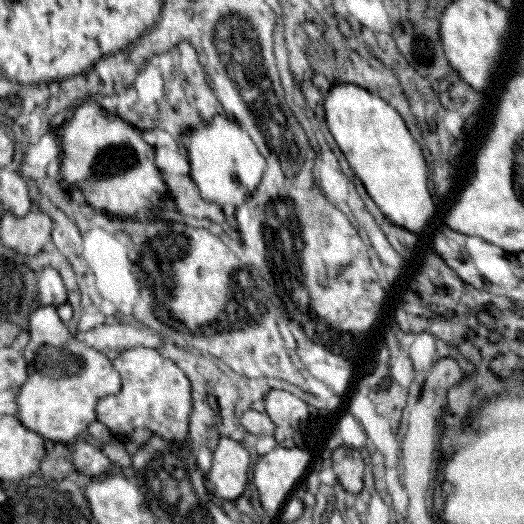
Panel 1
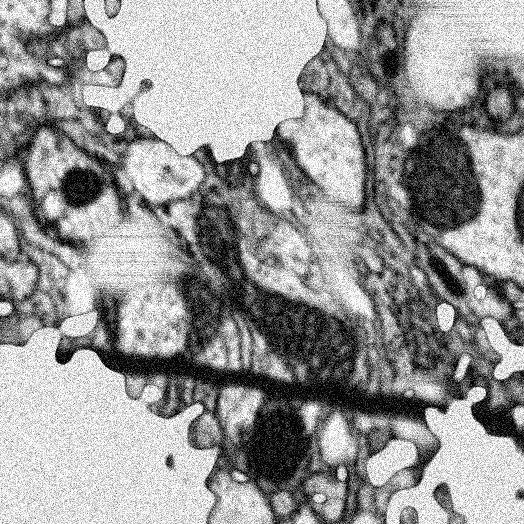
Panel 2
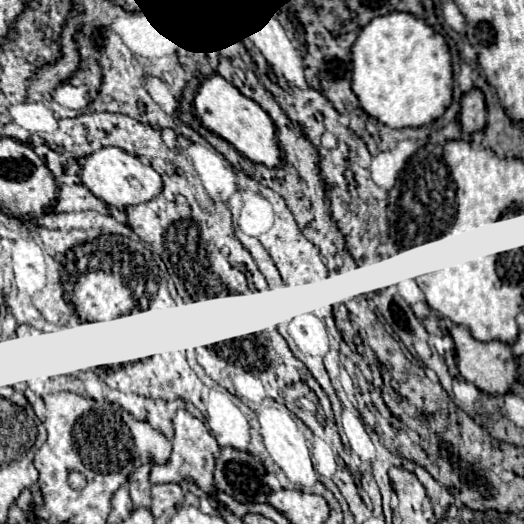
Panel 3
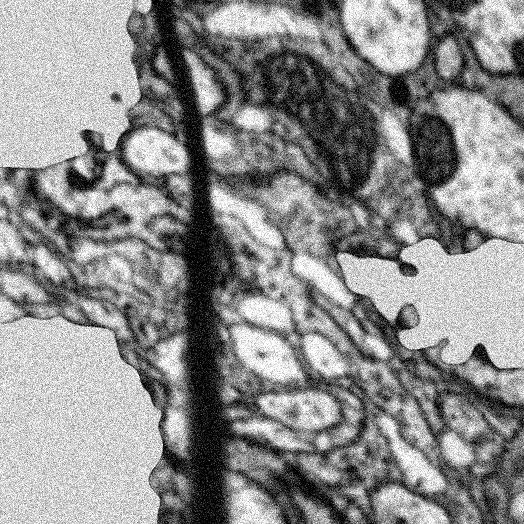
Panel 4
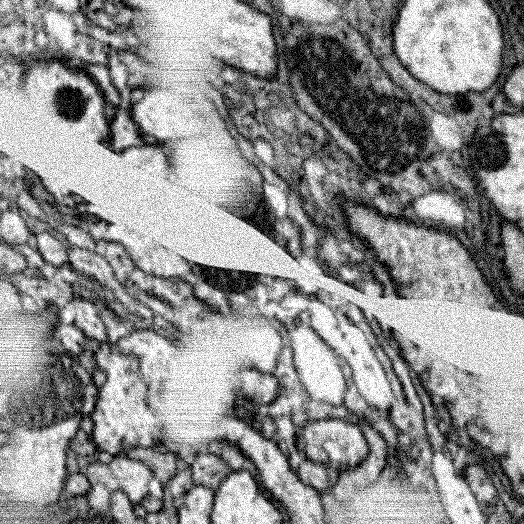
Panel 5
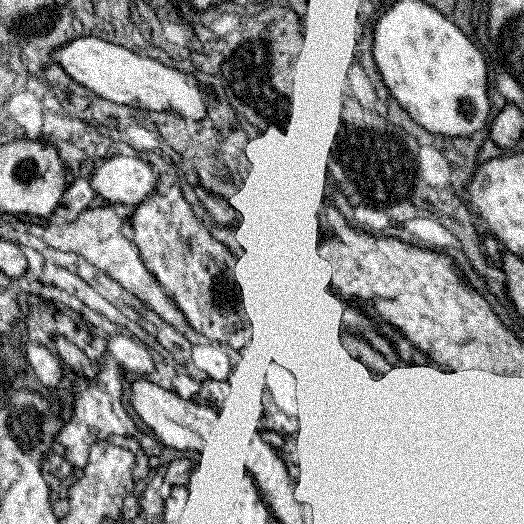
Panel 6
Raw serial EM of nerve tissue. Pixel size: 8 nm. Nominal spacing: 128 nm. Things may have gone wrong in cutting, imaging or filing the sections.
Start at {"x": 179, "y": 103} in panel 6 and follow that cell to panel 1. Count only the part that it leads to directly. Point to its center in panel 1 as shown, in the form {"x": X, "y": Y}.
{"x": 373, "y": 137}

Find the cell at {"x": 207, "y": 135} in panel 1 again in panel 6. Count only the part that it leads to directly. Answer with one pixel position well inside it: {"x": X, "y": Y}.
{"x": 125, "y": 180}

